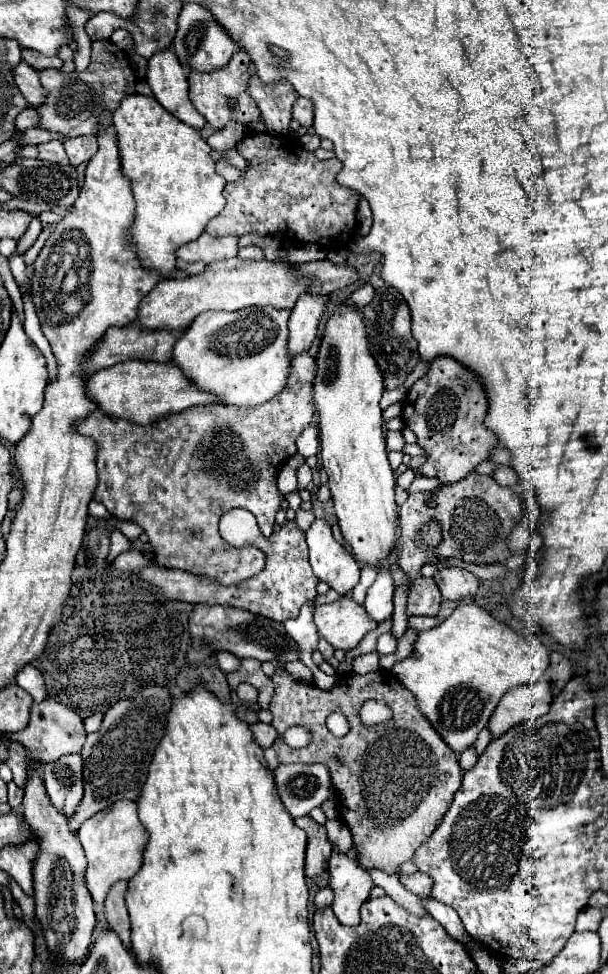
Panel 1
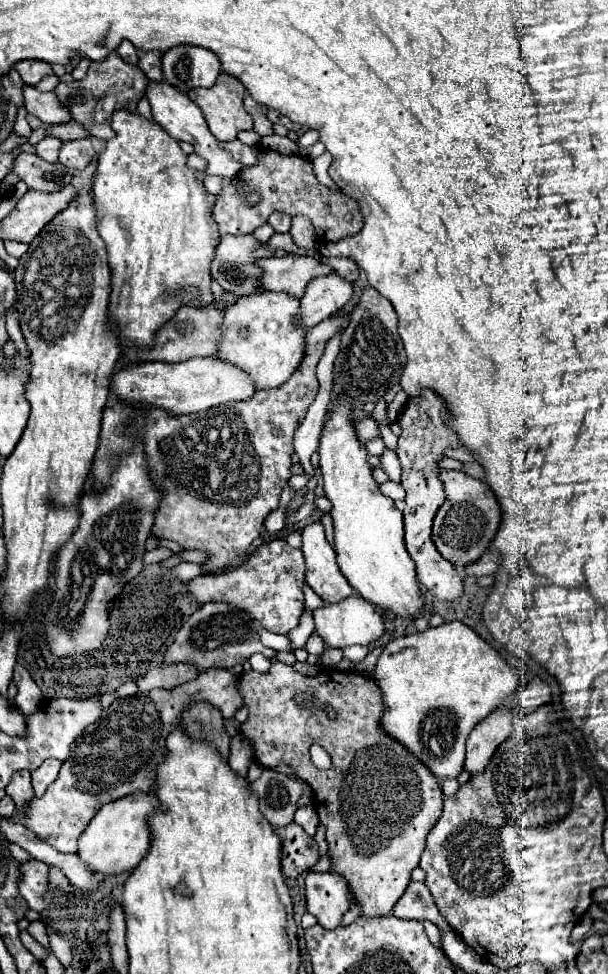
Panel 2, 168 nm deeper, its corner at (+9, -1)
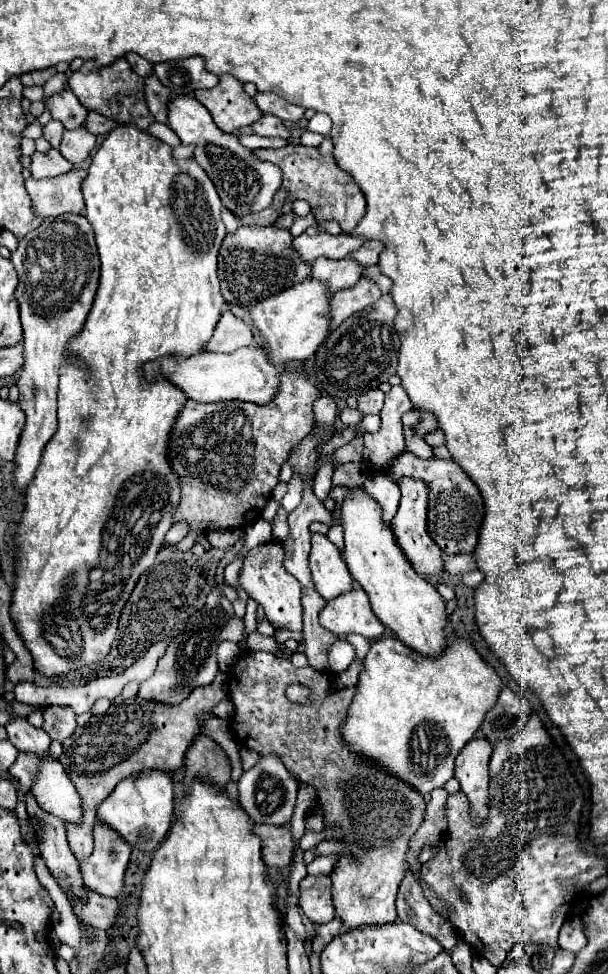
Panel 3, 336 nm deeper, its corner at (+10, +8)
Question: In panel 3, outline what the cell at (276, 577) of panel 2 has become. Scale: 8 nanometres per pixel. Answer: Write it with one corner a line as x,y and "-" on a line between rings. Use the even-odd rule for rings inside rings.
270,541
264,545
258,545
248,551
248,557
244,559
244,565
240,569
238,581
240,587
252,597
266,613
266,619
276,627
276,629
290,629
290,631
300,631
302,629
302,603
300,603
300,583
296,577
292,577
284,569
284,545
280,541

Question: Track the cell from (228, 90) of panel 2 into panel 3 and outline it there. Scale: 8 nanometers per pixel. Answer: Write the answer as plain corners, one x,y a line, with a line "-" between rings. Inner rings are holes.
220,75
216,87
198,89
194,91
194,97
210,111
214,123
224,133
236,133
240,127
252,125
262,115
254,99
244,93
242,83
232,75

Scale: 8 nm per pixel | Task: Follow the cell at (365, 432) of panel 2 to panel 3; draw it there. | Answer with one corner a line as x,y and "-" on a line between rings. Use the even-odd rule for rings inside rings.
346,407
342,413
340,413
340,421
346,425
346,427
358,427
360,421
362,421
362,411
360,409
350,409

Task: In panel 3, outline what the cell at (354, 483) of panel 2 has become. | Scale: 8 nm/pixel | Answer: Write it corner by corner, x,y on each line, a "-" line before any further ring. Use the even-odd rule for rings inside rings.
348,487
348,497
340,505
344,529
342,557
352,579
368,593
376,617
404,643
420,653
438,655
446,647
446,601
440,593
416,575
406,553
400,549
392,523
382,519
382,505
364,487

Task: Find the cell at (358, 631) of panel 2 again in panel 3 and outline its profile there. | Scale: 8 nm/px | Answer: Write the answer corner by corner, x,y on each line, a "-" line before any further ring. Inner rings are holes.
352,589
328,601
320,611
320,625
336,635
358,633
368,639
382,637
386,629
374,615
368,595
362,589

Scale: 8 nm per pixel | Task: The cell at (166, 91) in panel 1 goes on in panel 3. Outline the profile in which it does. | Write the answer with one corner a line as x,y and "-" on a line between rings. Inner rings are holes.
188,95
172,97
168,101
168,127
180,137
182,143
196,145
194,159
214,181
224,207
228,207
234,215
256,213
260,209
266,209
272,203
272,197
282,181
280,169
272,163
264,163
256,159
250,149
238,143
236,135
222,133
212,121
208,109
200,101

